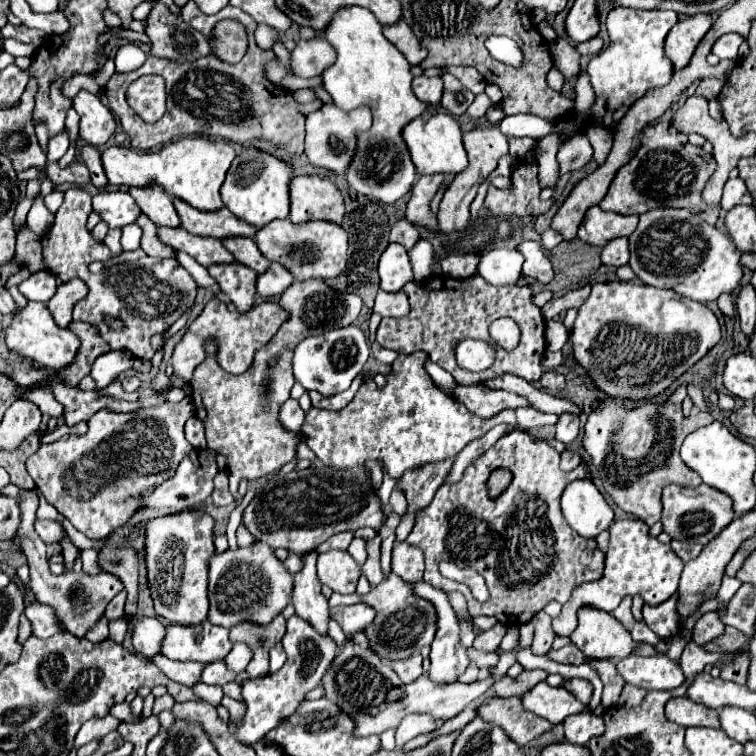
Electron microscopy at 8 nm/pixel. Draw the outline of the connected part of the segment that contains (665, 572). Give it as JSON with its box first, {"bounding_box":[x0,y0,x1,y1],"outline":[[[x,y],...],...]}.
{"bounding_box":[553,520,683,636],"outline":[[[617,520],[609,528],[609,550],[605,558],[603,578],[597,582],[579,584],[569,602],[563,606],[561,614],[553,620],[553,632],[557,636],[569,636],[577,626],[577,610],[583,606],[597,608],[603,612],[613,612],[621,598],[631,594],[639,594],[645,604],[657,606],[669,600],[679,586],[679,576],[683,570],[683,560],[669,548],[669,544],[661,544],[657,538],[649,536],[649,526],[641,520]]]}

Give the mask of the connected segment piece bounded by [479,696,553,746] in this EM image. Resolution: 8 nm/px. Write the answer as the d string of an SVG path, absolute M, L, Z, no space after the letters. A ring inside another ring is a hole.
M515 696L485 700L479 708L479 716L489 720L489 724L501 726L509 734L509 738L519 746L529 744L531 740L539 738L541 734L553 728L553 724L549 724L547 720L523 710L521 700Z

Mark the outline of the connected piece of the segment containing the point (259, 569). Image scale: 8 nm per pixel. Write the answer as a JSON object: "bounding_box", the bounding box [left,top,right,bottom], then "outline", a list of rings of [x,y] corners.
{"bounding_box":[209,542,283,628],"outline":[[[255,542],[247,548],[225,550],[209,560],[211,594],[209,594],[209,622],[233,628],[241,622],[269,624],[273,620],[273,564],[283,564],[271,546]]]}

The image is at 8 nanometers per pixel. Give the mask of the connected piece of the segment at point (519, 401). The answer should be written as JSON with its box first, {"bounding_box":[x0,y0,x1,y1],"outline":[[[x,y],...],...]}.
{"bounding_box":[453,386,531,418],"outline":[[[457,386],[453,390],[453,398],[461,400],[473,414],[479,414],[483,418],[491,418],[503,408],[519,408],[519,406],[531,406],[531,402],[515,392],[505,390],[487,390],[479,386]]]}

